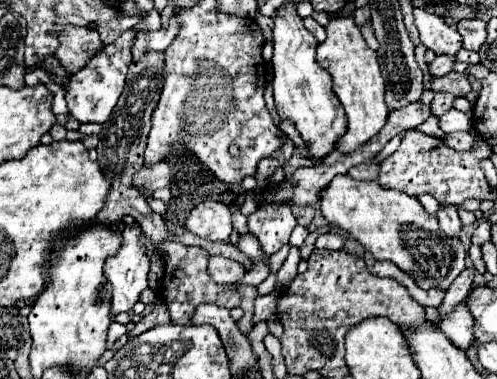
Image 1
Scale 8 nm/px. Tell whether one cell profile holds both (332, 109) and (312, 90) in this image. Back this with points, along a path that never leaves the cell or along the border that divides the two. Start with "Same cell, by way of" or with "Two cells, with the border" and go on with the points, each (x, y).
Same cell, by way of (321, 99)

